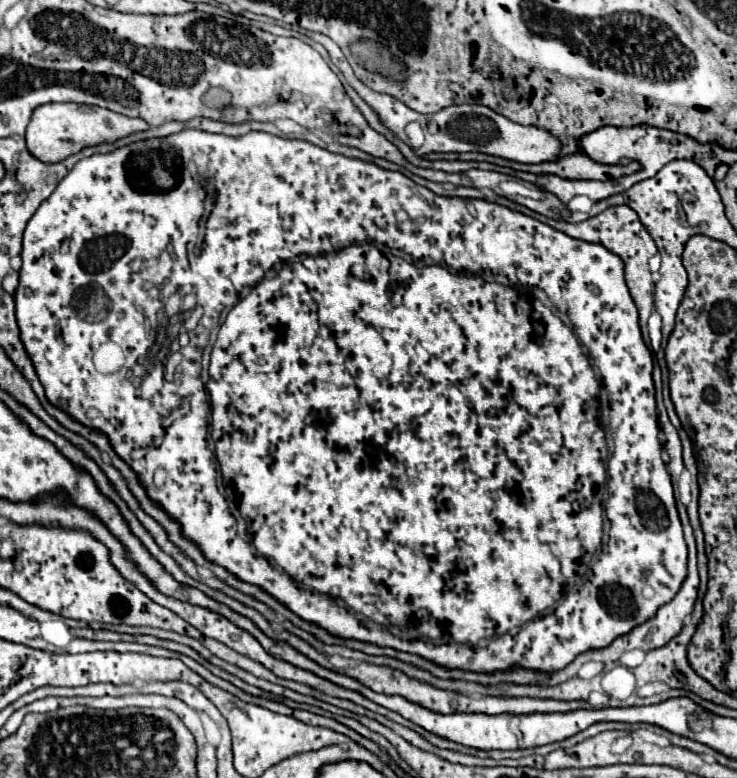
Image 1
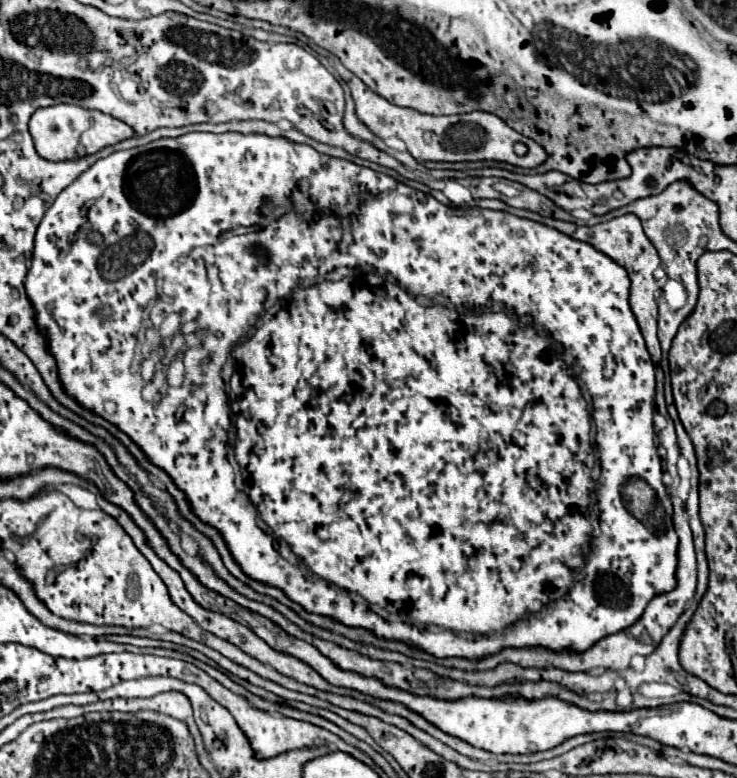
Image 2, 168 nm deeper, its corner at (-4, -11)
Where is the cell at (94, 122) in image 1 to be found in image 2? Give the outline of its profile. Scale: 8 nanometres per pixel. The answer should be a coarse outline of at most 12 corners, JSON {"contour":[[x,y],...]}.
{"contour":[[59,103],[29,121],[49,161],[81,159],[135,135],[101,111]]}

